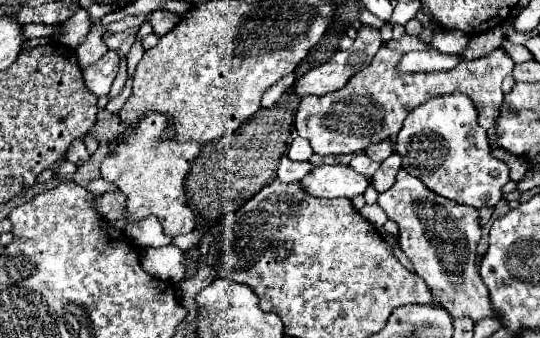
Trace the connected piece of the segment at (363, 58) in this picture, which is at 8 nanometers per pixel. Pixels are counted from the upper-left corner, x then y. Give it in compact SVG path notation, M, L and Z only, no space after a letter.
M361 26L357 30L353 48L346 51L338 50L329 62L309 70L303 78L295 82L293 86L295 92L299 96L309 96L309 94L323 96L327 92L335 92L343 88L351 76L355 76L365 66L369 66L381 44L383 42L377 28Z

